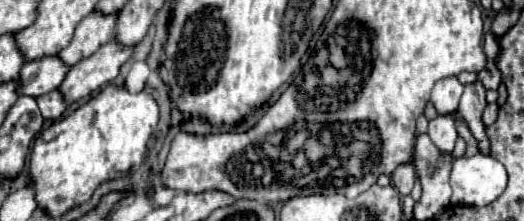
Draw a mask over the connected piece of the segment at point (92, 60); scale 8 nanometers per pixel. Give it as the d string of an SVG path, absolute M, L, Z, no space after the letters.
M114 40L106 42L96 54L80 60L80 64L70 68L58 86L58 92L68 104L90 96L90 92L102 88L118 76L120 66L130 58L130 54L132 48L120 48Z

